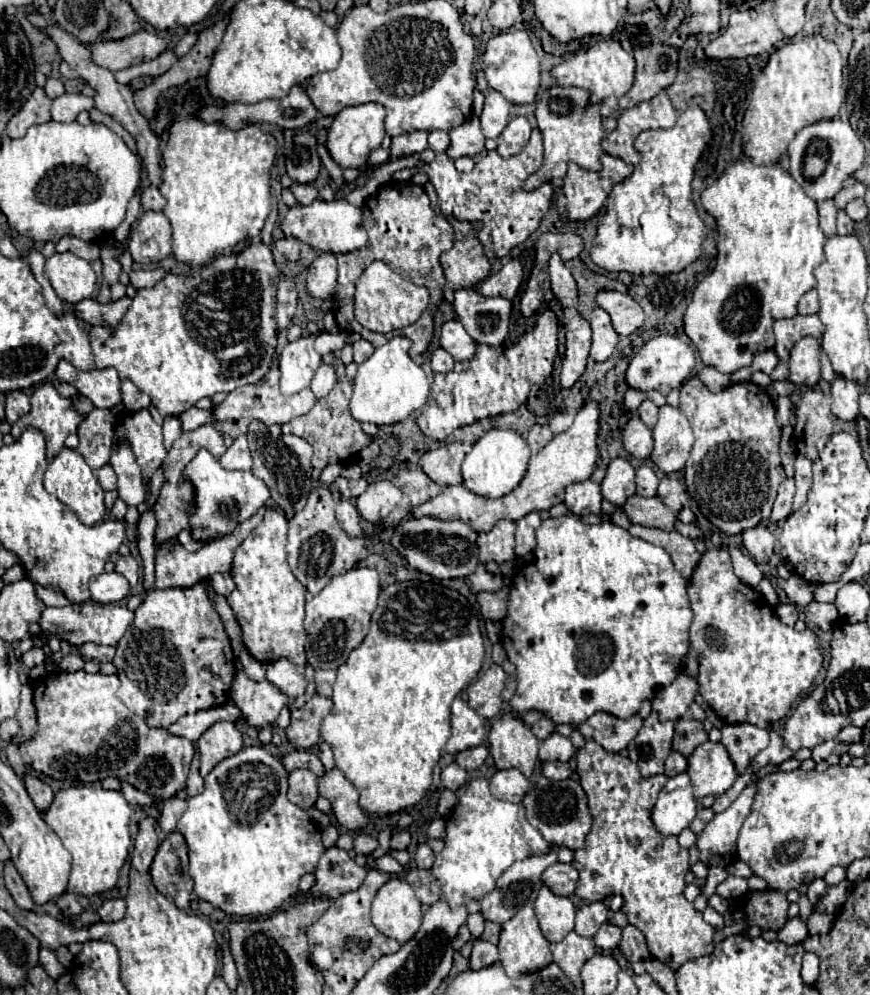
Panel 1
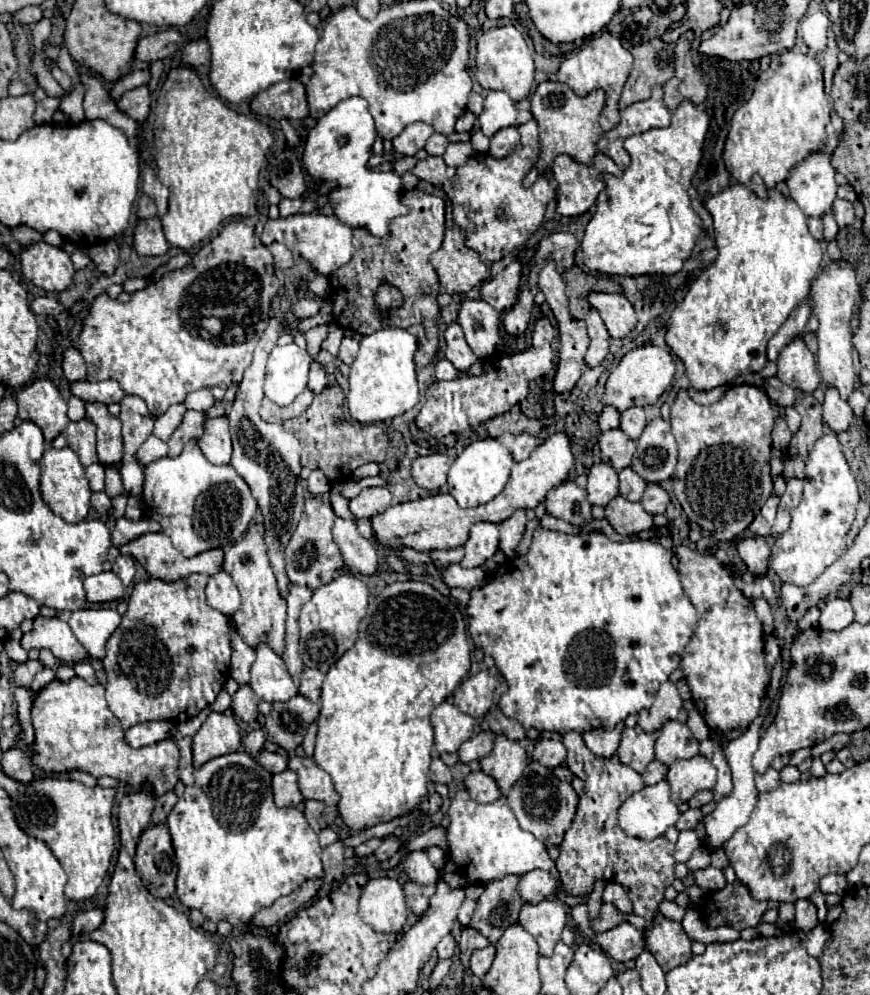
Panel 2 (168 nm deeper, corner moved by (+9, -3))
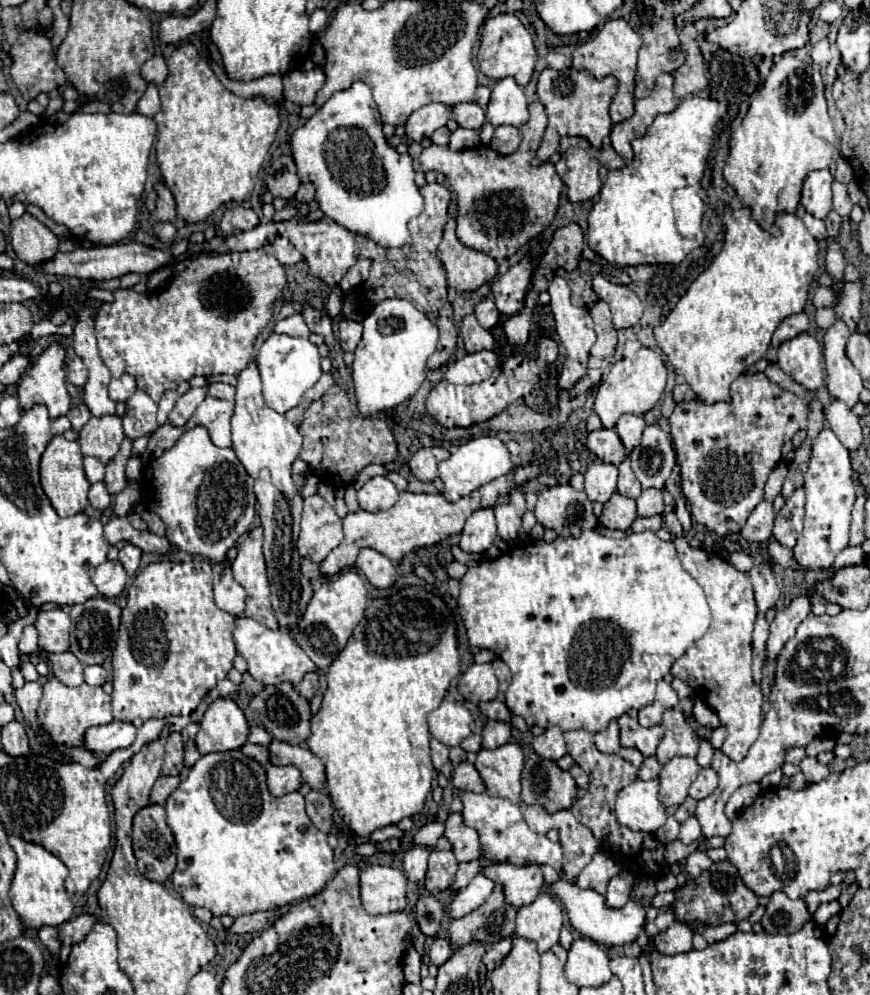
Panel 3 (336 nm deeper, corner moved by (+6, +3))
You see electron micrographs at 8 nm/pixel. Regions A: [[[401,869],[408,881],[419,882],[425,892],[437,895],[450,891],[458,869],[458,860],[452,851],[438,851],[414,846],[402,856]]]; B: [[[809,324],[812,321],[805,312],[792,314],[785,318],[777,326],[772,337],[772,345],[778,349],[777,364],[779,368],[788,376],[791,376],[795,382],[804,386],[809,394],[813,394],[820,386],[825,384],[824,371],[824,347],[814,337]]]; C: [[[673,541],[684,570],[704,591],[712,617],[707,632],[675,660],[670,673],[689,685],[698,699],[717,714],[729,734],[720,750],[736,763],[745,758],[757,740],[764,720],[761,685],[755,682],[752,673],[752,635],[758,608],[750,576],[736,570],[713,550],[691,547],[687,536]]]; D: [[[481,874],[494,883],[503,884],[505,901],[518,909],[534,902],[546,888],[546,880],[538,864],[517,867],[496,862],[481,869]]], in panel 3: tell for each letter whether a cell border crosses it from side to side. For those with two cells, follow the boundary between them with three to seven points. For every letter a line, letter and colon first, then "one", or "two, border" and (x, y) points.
A: two, border (431, 849), (427, 859), (426, 875), (423, 878), (422, 884)
B: two, border (810, 331), (803, 331), (785, 340), (778, 349)
C: one
D: one

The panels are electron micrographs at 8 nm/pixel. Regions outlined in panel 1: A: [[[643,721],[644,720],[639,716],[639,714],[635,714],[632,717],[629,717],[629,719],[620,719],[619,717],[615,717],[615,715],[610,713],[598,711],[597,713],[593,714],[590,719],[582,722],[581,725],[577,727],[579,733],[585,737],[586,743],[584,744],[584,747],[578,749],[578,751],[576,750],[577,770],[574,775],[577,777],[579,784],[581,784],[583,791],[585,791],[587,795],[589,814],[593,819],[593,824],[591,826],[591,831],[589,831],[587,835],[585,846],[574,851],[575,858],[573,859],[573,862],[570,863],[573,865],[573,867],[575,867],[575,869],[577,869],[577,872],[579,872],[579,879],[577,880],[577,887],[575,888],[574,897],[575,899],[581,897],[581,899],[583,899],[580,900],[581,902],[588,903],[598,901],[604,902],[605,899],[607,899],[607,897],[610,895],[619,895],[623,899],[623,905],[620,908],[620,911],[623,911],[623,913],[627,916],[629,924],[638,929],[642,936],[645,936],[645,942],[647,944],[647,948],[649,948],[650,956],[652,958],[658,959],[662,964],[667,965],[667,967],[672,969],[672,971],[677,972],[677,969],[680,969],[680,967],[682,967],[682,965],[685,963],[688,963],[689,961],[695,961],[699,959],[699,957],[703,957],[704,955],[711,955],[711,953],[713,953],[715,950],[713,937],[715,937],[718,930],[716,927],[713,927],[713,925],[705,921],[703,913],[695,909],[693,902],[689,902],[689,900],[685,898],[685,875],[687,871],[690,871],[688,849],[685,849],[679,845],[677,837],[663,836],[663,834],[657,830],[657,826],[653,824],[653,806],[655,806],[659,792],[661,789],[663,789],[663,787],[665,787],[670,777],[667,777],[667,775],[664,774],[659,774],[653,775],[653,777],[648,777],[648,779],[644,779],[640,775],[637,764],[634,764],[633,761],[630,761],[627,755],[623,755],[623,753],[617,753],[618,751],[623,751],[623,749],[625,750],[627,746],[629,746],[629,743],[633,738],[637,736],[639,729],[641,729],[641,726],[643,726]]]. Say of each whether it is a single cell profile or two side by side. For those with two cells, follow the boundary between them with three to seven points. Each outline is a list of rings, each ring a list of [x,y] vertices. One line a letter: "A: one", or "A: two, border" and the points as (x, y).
A: two, border (586, 740), (590, 738), (603, 748), (616, 753)

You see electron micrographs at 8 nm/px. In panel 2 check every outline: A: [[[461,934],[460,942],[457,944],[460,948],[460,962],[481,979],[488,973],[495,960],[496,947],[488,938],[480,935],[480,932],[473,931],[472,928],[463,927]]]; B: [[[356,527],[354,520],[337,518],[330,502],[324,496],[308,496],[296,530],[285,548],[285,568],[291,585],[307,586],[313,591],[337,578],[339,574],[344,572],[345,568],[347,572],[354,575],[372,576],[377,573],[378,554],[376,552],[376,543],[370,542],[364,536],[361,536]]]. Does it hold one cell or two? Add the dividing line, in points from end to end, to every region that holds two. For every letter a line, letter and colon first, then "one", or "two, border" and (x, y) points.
A: two, border (491, 943), (476, 949), (471, 954), (468, 967)
B: two, border (337, 518), (331, 526), (331, 533), (332, 539), (341, 553), (344, 568)

